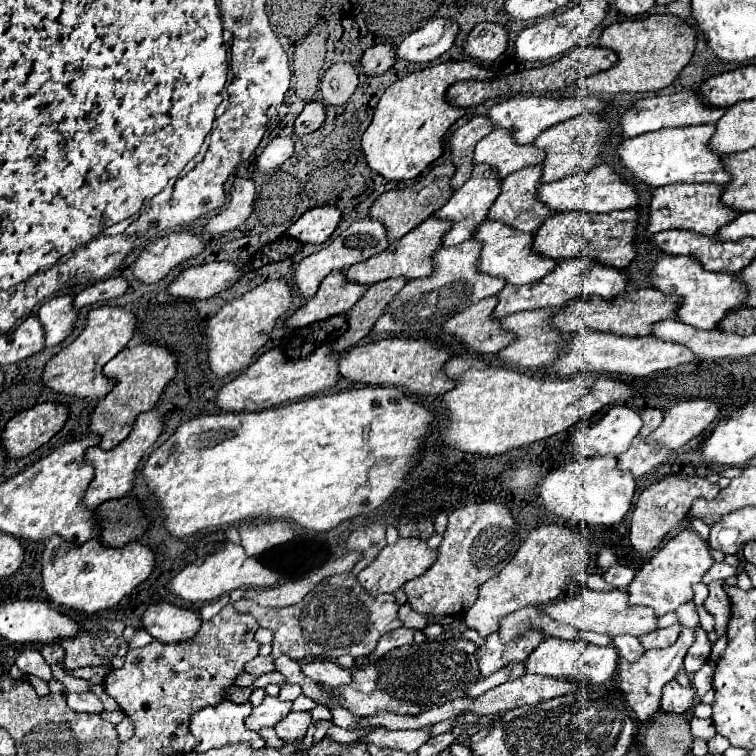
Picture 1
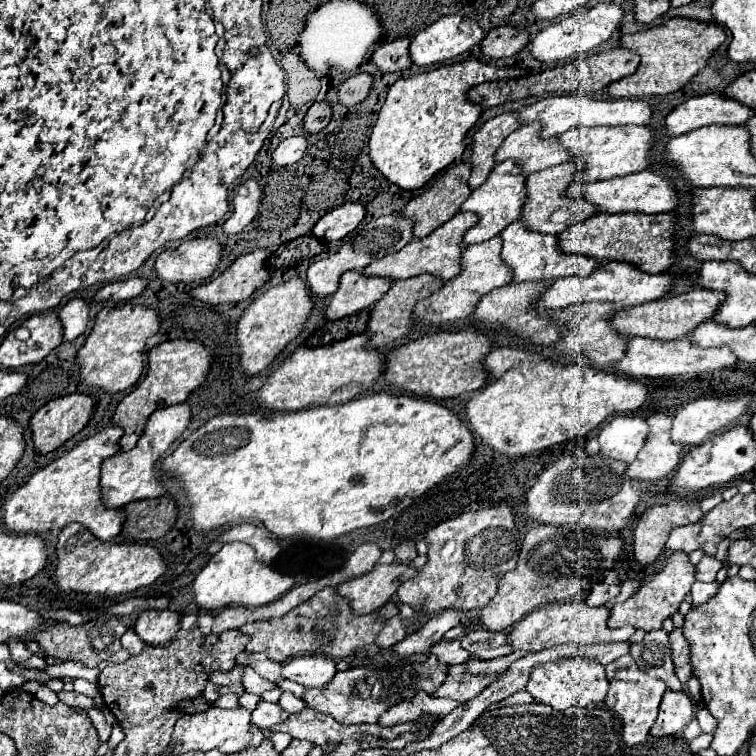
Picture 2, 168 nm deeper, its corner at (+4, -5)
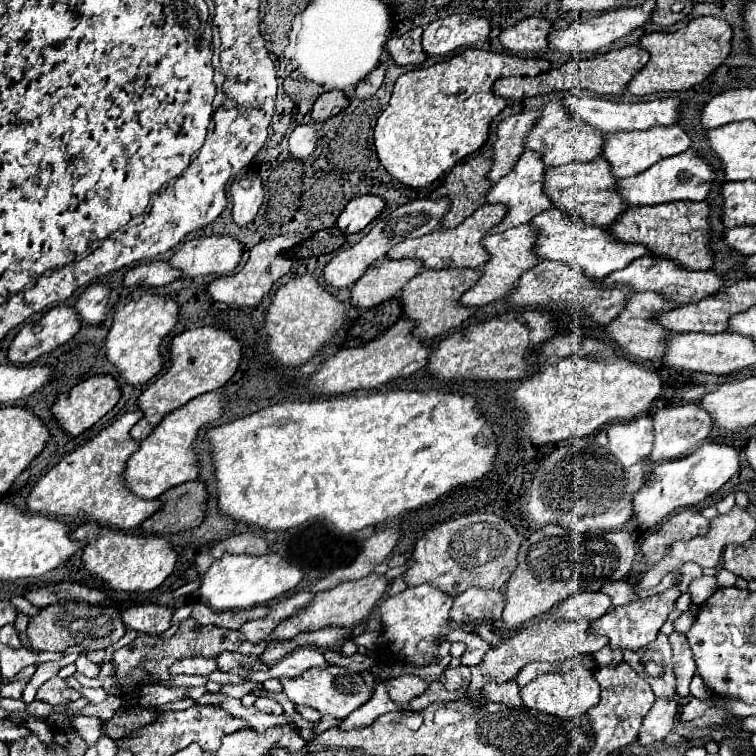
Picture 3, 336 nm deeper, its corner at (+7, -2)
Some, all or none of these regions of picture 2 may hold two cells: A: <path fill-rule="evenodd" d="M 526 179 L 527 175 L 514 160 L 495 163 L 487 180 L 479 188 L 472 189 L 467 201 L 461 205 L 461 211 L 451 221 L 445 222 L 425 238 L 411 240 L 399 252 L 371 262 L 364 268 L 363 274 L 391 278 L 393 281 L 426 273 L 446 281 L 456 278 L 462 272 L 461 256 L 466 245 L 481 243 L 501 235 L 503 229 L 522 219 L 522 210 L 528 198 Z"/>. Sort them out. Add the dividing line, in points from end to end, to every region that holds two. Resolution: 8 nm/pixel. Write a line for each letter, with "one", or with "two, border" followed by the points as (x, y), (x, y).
A: two, border (461, 211), (472, 211), (478, 217), (476, 223), (463, 236), (463, 241), (466, 244)

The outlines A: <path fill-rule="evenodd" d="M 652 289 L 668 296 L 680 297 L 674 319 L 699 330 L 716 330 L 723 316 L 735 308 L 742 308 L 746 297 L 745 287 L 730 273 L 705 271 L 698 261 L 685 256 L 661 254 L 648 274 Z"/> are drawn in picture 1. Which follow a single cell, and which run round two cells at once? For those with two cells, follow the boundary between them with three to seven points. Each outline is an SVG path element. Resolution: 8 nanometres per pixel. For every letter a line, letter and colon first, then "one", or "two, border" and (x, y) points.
A: one

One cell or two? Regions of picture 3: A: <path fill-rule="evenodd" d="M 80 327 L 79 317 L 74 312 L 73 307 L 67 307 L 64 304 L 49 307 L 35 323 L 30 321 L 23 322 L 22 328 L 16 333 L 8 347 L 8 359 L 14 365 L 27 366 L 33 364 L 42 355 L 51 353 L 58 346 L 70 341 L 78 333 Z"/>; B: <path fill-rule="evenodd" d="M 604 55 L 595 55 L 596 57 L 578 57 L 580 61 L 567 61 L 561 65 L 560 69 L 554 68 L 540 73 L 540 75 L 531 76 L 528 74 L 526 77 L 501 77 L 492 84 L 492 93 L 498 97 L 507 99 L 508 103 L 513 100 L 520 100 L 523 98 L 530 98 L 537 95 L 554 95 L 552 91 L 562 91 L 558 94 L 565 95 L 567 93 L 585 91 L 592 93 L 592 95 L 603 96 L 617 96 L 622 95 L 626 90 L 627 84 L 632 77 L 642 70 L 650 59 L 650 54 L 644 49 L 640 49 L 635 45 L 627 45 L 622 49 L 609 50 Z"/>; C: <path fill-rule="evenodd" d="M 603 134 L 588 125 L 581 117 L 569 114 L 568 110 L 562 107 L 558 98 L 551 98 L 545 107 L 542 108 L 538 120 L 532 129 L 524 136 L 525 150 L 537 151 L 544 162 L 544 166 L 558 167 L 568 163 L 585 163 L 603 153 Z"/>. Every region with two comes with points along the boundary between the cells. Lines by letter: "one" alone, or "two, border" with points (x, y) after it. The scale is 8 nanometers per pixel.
A: one
B: one
C: one

